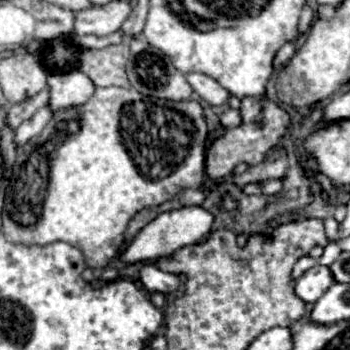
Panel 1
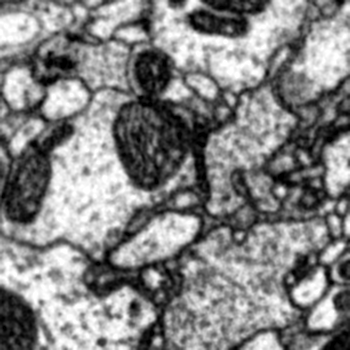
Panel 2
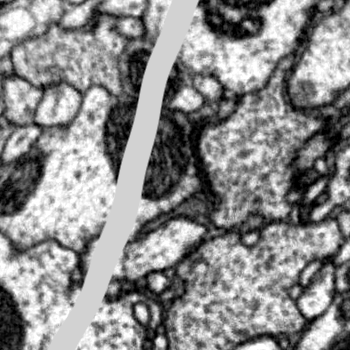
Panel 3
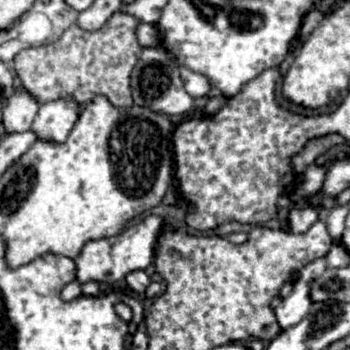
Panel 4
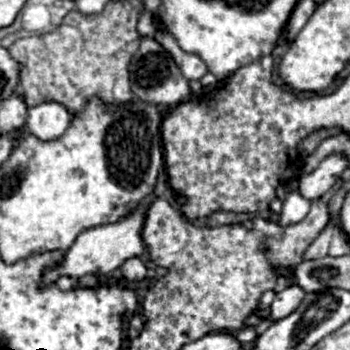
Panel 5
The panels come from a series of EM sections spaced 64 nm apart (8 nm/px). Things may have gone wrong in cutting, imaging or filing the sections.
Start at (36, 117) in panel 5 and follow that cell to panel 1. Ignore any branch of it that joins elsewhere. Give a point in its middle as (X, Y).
(69, 90)

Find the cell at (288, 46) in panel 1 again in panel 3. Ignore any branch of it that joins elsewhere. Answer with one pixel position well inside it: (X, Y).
(250, 163)

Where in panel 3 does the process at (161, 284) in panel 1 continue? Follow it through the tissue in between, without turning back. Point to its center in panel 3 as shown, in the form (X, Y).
(158, 283)

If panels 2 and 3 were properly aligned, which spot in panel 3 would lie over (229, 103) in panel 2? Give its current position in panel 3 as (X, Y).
(237, 107)

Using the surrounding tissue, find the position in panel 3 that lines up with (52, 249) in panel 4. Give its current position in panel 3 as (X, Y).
(48, 244)

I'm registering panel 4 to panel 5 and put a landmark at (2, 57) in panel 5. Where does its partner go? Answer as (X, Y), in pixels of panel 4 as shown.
(6, 69)

